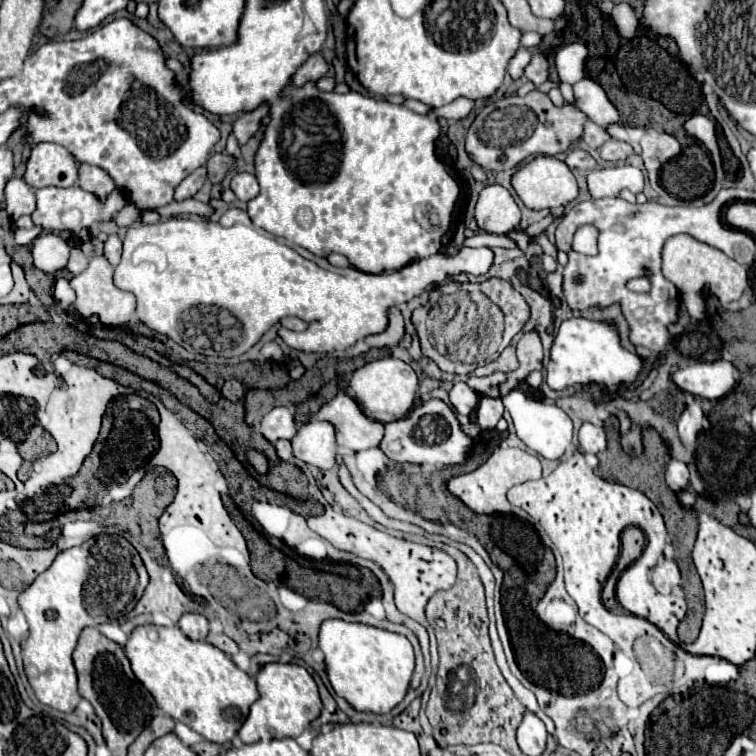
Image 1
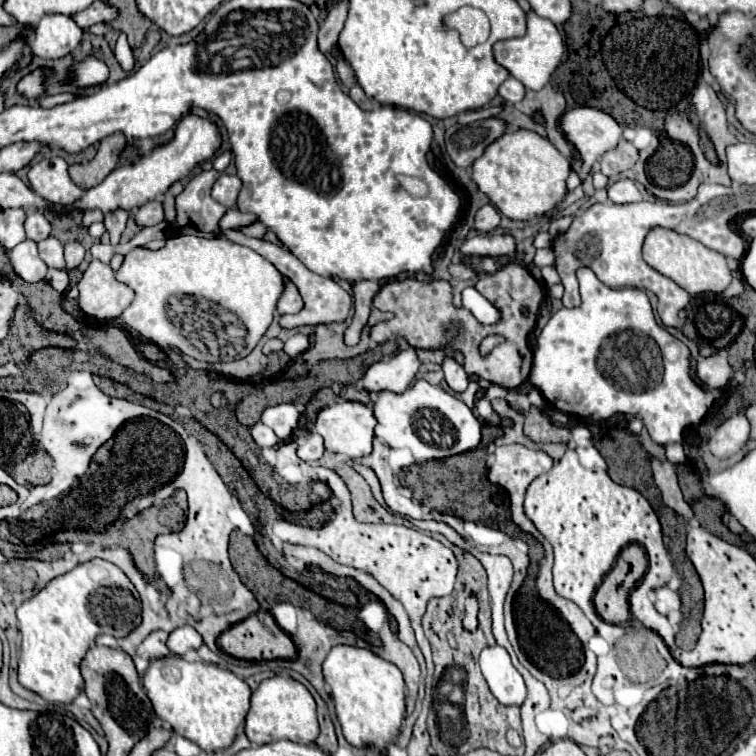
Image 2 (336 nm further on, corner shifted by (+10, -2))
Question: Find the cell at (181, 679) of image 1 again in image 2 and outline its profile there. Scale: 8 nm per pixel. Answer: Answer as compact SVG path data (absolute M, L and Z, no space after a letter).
M159 657L153 659L143 673L143 687L147 691L147 697L153 703L157 717L167 721L175 733L195 741L203 751L227 749L235 739L237 727L245 723L245 715L249 711L249 699L251 699L249 685L227 669L225 666L227 662L222 657L219 659L221 663L203 661L201 657L199 661L185 661L181 657Z

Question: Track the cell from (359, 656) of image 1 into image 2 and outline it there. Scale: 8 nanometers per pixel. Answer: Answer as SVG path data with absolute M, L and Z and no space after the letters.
M335 645L323 663L323 675L333 691L331 697L343 735L351 745L385 749L385 745L399 735L399 725L405 715L405 681L395 663L381 659L369 649Z

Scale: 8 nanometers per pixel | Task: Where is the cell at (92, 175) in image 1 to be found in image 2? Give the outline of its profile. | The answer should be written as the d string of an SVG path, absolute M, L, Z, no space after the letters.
M113 133L113 135L105 137L101 141L99 151L93 161L89 161L85 165L69 167L71 181L81 189L89 189L89 187L95 187L97 183L101 183L117 167L117 159L119 159L119 153L125 147L125 143L127 143L127 137L123 133Z

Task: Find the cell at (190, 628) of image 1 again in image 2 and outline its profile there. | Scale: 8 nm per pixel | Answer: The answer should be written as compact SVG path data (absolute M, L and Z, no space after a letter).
M189 625L177 627L173 633L169 633L167 639L167 647L173 655L185 655L189 649L199 649L201 645L203 645L201 635Z

